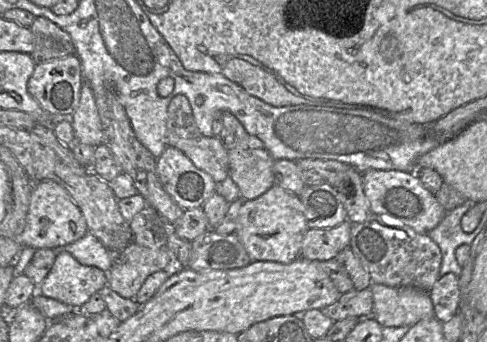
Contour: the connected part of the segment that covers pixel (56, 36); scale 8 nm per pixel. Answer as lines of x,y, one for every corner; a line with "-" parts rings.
36,17
31,27
34,50
30,54
36,64
75,54
71,36
46,17

